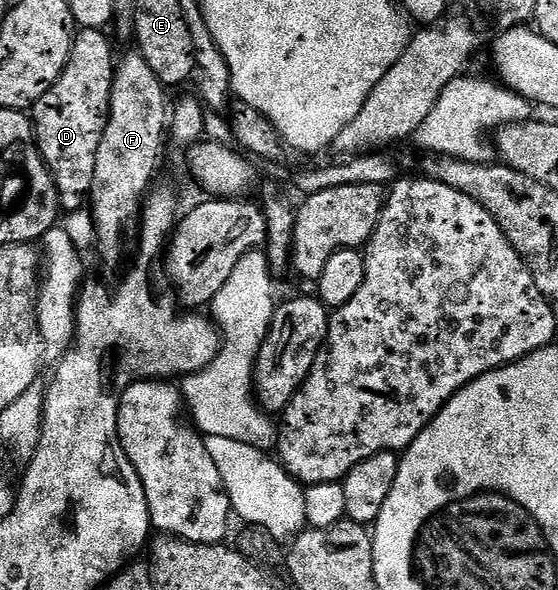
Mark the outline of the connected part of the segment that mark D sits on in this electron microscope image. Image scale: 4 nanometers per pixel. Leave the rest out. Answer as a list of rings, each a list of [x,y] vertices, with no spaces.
[[[83,28],[75,31],[70,44],[70,57],[60,74],[60,78],[44,93],[32,109],[34,121],[34,142],[42,161],[54,180],[58,191],[57,203],[63,204],[70,214],[78,214],[87,207],[92,190],[92,174],[96,174],[96,150],[100,150],[100,138],[104,138],[106,123],[110,117],[110,95],[114,85],[116,55],[105,31],[97,28]]]

